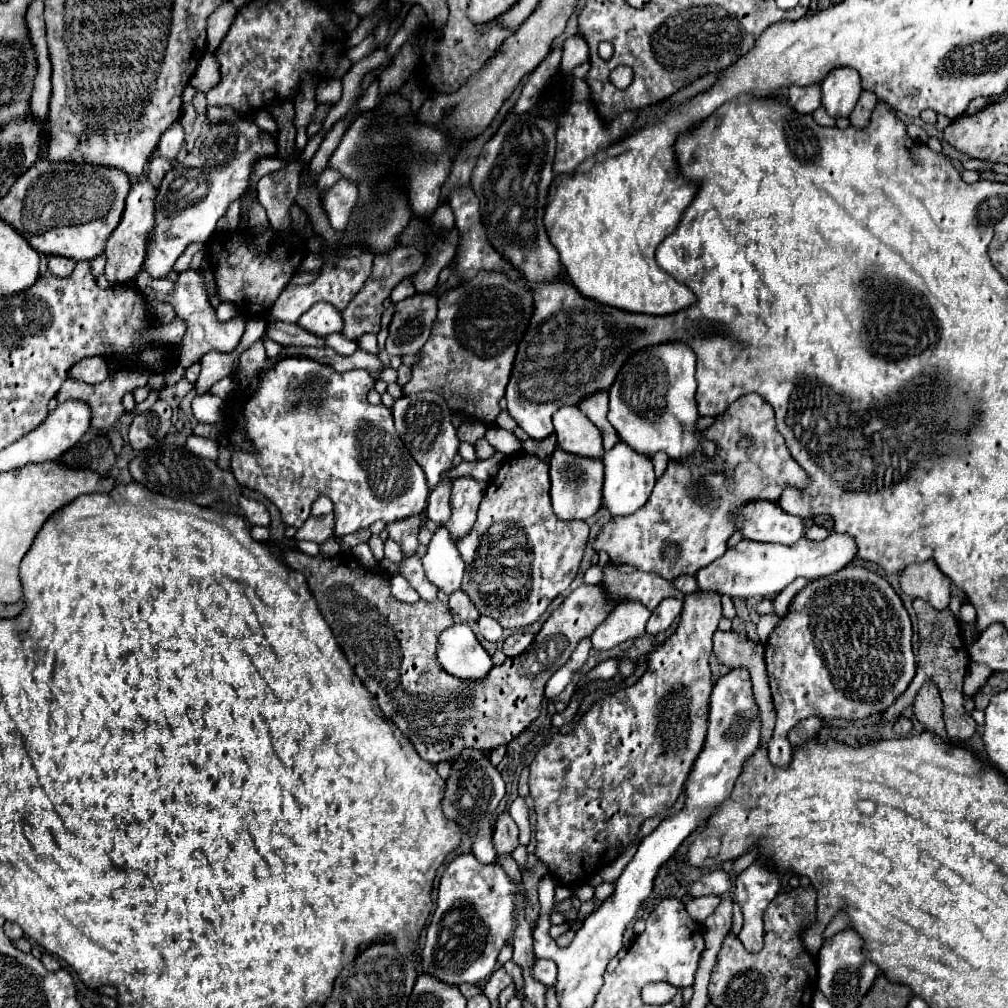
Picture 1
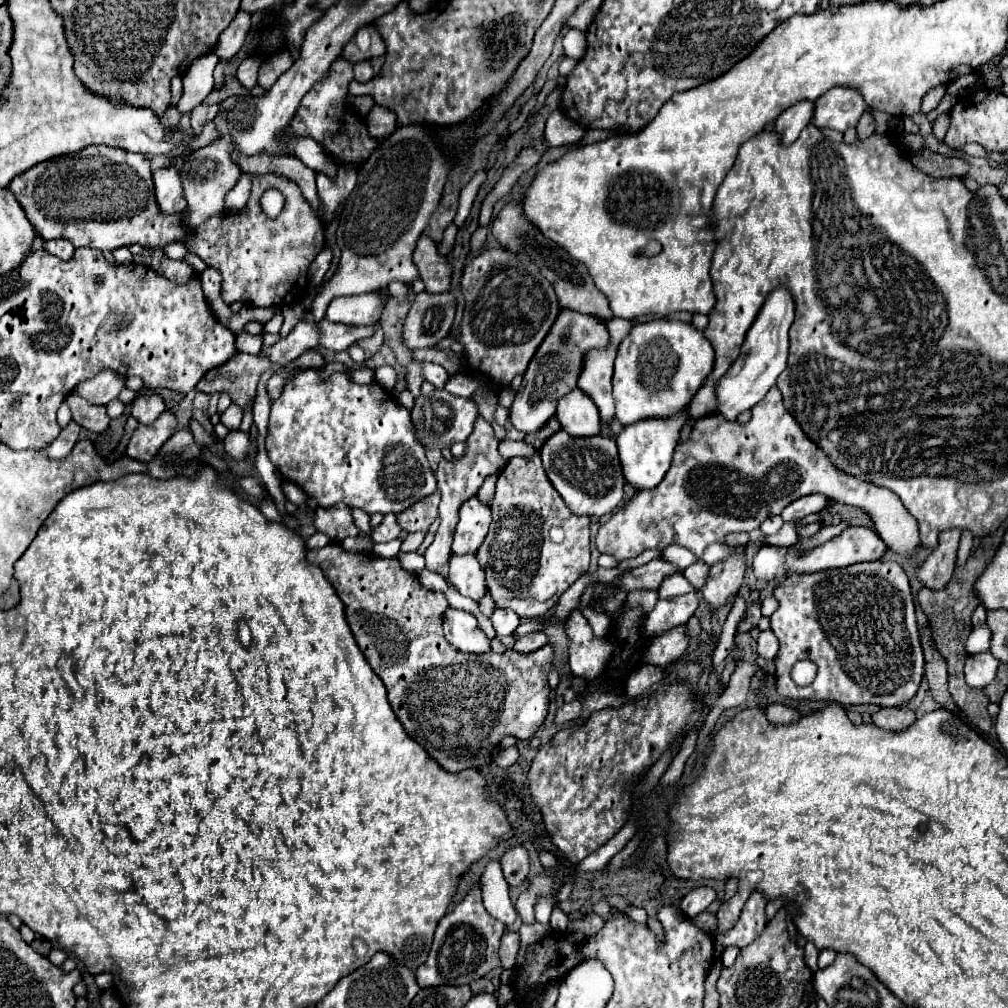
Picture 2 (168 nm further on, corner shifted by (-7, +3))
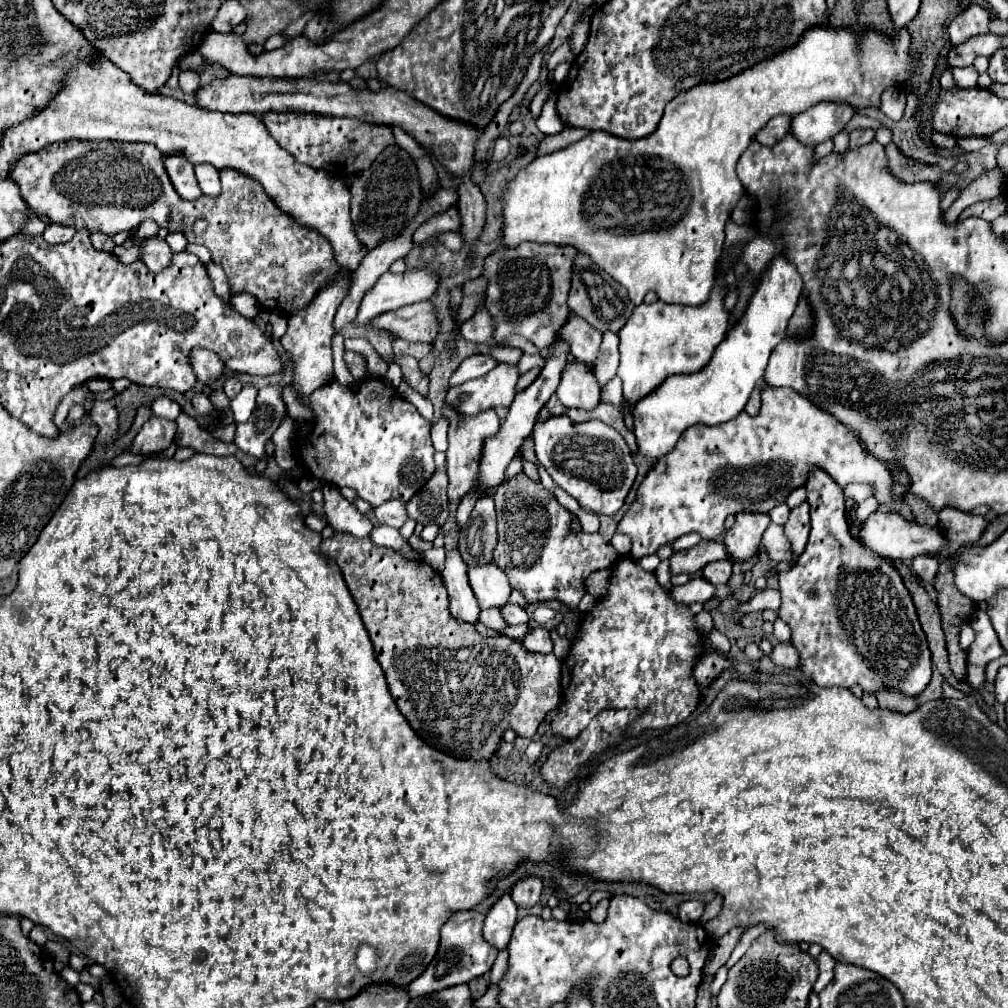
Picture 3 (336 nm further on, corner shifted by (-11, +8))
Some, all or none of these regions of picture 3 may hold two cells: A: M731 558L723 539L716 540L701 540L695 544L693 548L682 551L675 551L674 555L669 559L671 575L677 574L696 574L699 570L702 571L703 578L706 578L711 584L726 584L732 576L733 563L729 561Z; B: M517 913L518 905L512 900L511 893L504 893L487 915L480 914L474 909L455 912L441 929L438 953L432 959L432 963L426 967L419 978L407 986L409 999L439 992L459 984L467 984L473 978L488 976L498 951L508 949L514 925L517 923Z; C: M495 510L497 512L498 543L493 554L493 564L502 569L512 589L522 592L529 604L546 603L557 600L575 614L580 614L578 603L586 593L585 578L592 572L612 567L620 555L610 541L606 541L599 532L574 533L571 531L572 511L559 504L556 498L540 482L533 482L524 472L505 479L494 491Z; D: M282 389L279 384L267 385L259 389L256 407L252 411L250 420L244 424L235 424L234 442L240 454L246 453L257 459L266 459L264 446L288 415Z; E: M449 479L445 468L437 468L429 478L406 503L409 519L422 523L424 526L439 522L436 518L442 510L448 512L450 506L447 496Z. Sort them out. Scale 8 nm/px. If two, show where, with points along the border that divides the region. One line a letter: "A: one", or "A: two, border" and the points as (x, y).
A: two, border (728, 560), (710, 561), (701, 570)
B: two, border (485, 915), (481, 932), (483, 937), (497, 951)
C: one
D: one
E: one

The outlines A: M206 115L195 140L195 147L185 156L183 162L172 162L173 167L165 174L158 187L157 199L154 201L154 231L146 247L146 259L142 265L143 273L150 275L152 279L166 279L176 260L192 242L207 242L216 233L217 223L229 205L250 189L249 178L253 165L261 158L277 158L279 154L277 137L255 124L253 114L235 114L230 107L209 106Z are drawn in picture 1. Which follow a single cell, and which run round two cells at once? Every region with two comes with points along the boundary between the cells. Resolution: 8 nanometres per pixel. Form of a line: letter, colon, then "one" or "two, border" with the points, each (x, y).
A: one

